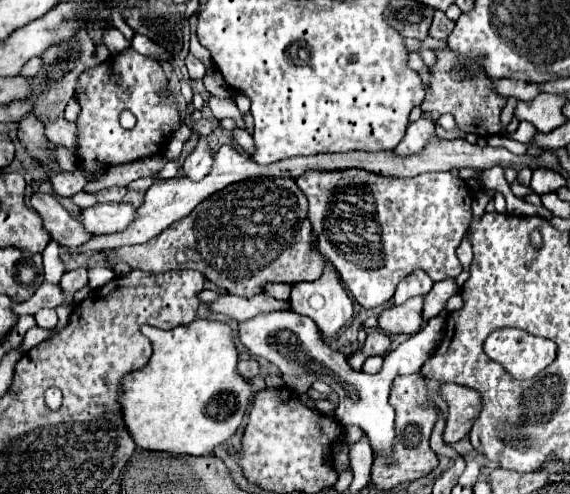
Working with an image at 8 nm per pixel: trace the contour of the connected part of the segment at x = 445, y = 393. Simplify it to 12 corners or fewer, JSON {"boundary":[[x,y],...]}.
{"boundary":[[441,384],[447,402],[445,428],[469,434],[481,412],[479,394],[465,386]]}

